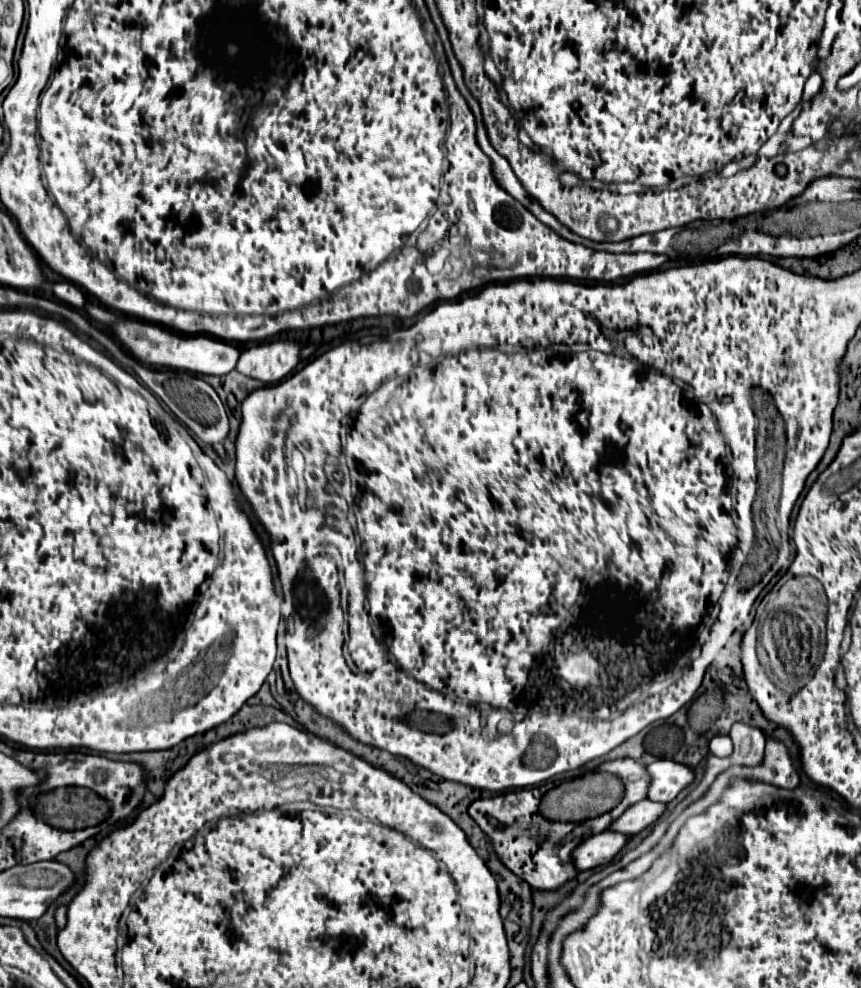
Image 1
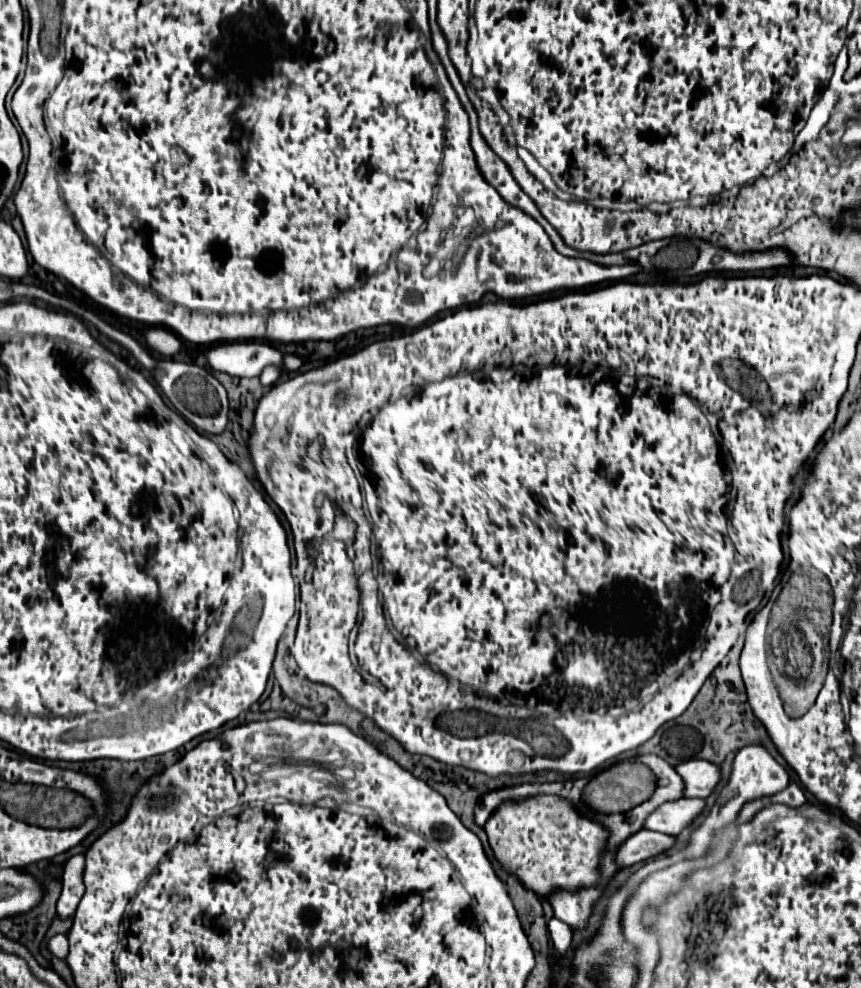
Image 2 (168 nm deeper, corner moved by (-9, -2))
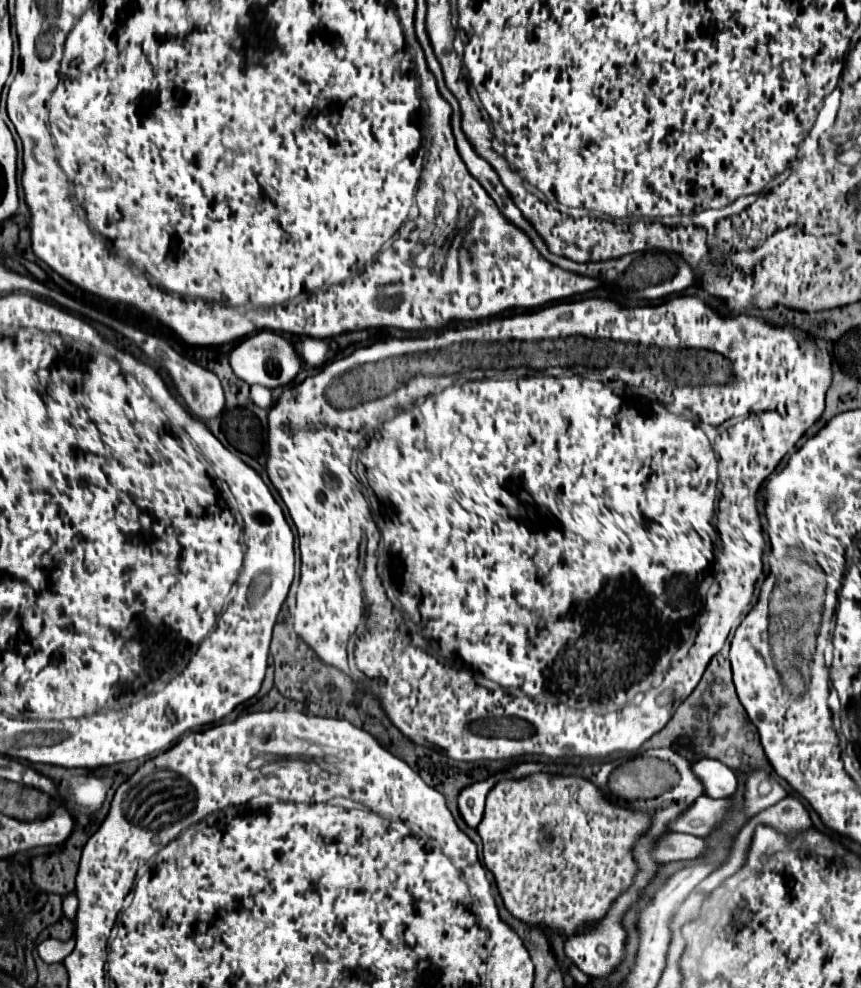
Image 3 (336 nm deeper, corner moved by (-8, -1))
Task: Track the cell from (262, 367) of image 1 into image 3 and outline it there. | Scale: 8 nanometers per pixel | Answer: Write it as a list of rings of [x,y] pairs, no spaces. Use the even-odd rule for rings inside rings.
[[[252,386],[250,396],[252,396],[252,400],[254,400],[260,408],[266,408],[266,410],[268,410],[268,408],[272,406],[272,394],[270,394],[270,390],[264,388],[264,386]]]

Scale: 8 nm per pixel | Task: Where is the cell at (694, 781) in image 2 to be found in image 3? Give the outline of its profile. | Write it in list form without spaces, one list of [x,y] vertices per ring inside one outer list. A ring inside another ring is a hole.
[[[702,758],[702,760],[694,762],[692,770],[702,780],[706,796],[710,796],[710,798],[728,798],[738,788],[736,774],[720,760]]]

